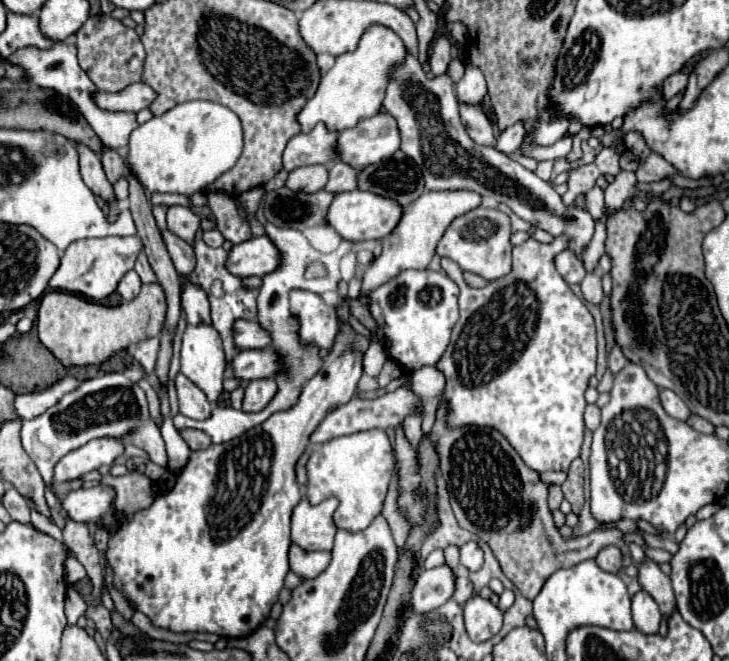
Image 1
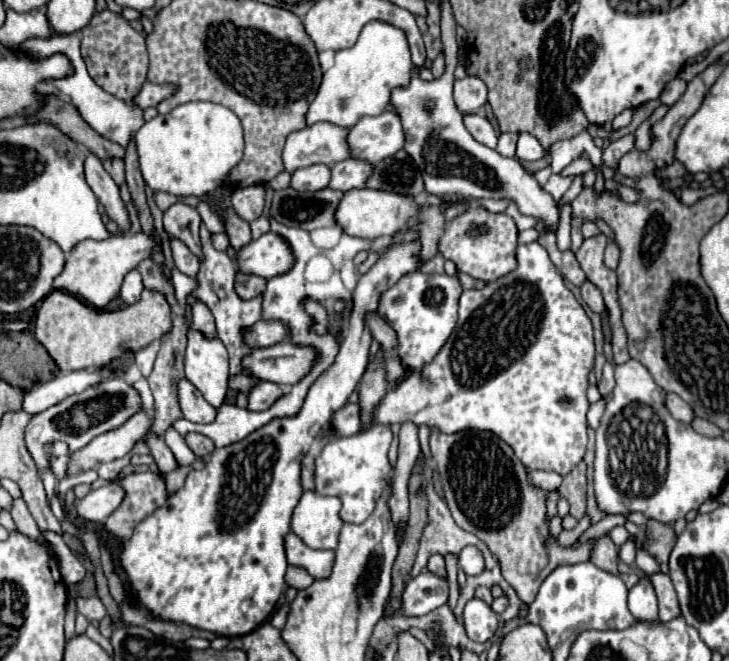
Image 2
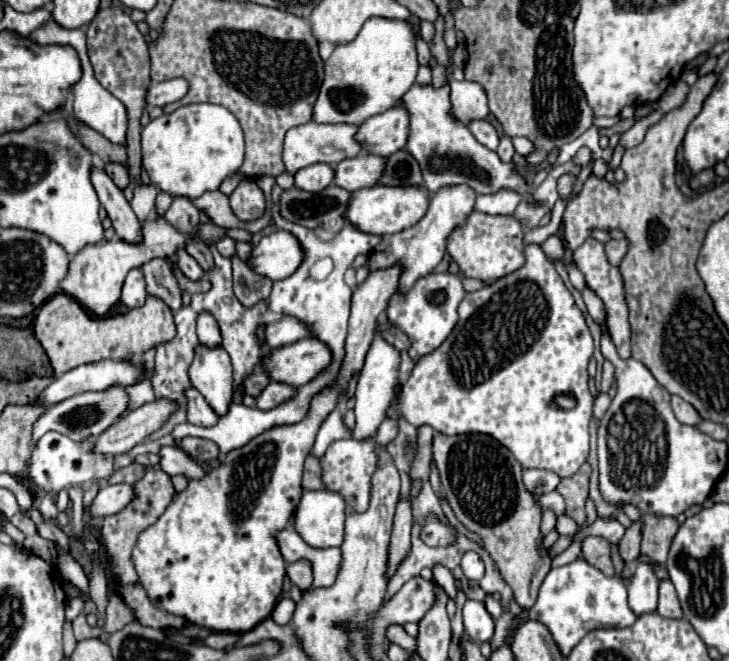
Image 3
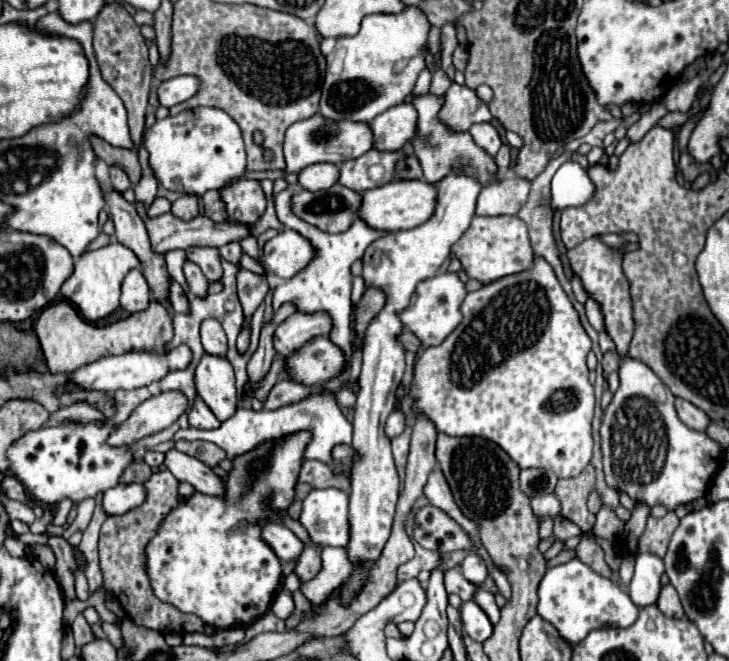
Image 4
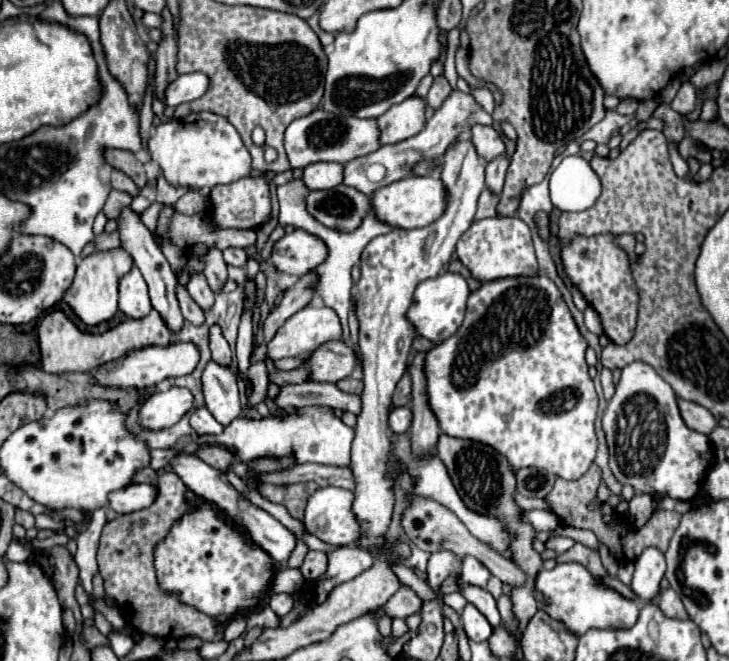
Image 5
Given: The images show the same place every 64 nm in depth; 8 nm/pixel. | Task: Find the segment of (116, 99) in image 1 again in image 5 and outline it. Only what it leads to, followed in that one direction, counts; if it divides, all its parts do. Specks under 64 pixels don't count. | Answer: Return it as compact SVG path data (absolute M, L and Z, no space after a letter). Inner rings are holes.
M202 72L182 74L168 86L166 104L178 106L184 102L192 102L192 100L204 96L208 88L210 88L210 78L206 74L202 74Z

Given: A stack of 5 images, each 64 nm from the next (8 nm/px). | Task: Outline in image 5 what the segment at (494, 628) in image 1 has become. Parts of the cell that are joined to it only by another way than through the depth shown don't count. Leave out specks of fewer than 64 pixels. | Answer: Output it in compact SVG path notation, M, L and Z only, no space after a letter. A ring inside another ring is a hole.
M466 604L466 608L462 610L462 628L466 636L474 642L484 642L492 634L492 626L474 604Z

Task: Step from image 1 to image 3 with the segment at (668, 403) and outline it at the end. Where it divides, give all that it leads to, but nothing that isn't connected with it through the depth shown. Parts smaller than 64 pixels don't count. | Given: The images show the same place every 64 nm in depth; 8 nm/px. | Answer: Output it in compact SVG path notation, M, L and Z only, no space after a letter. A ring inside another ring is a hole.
M672 396L672 410L676 414L676 418L682 422L682 424L688 424L688 426L696 426L702 422L702 416L696 412L696 408L688 402L684 402L680 396Z

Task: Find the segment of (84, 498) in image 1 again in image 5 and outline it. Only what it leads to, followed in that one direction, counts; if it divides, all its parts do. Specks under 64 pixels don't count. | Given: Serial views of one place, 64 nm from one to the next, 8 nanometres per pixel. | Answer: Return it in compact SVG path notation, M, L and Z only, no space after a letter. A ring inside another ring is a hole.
M130 484L128 488L122 488L120 492L112 492L108 496L110 504L108 508L116 514L128 514L148 508L158 496L158 488L154 484Z

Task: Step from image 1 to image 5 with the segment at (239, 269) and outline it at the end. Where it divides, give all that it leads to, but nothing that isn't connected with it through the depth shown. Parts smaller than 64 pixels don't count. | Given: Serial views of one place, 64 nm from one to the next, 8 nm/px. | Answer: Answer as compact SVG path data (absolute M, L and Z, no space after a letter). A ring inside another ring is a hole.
M294 230L276 242L274 266L290 276L304 276L328 258L328 246L306 230Z

